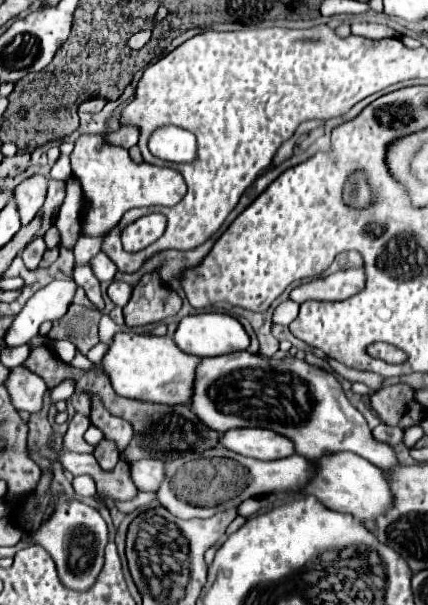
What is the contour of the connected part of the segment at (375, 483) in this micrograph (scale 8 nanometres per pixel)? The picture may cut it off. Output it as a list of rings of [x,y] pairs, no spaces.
[[[343,452],[343,454],[325,454],[325,458],[317,460],[317,464],[319,464],[317,476],[309,482],[309,488],[305,488],[305,494],[313,494],[331,510],[347,512],[361,522],[377,520],[377,516],[391,510],[395,502],[391,480],[383,470],[373,466],[369,460],[357,454]]]

